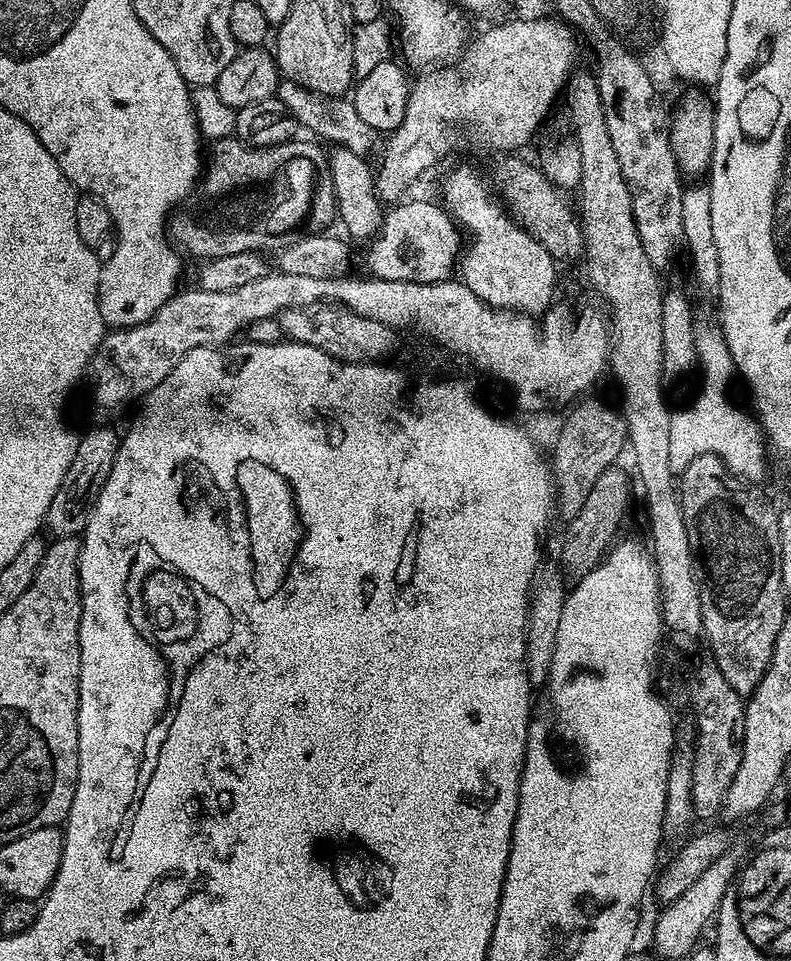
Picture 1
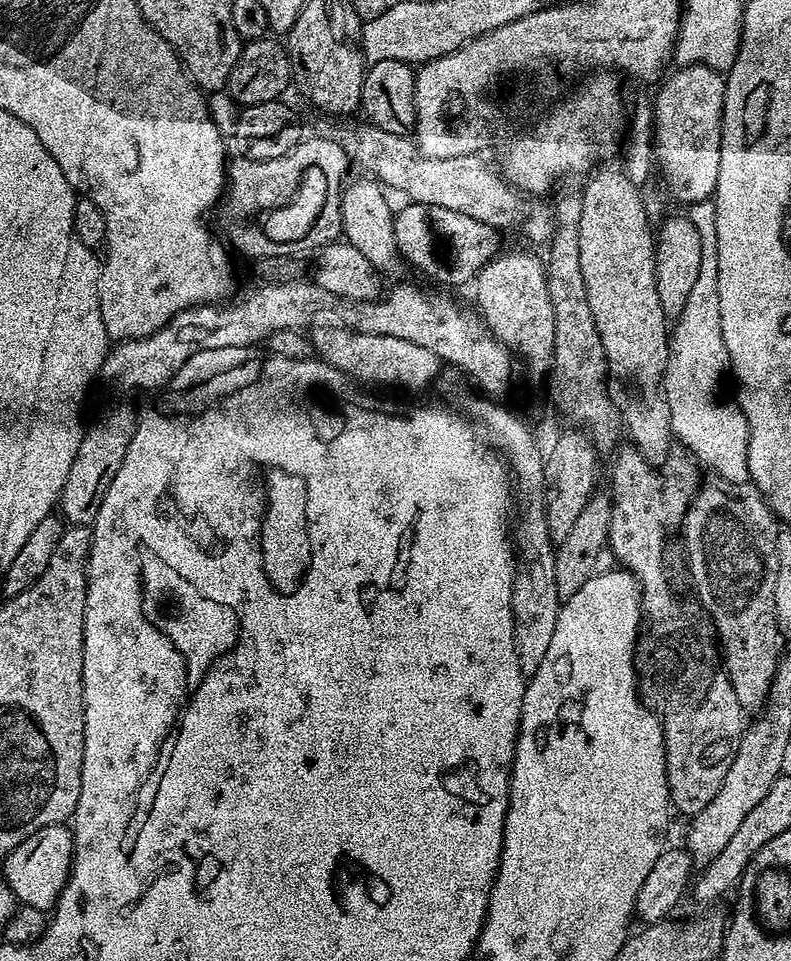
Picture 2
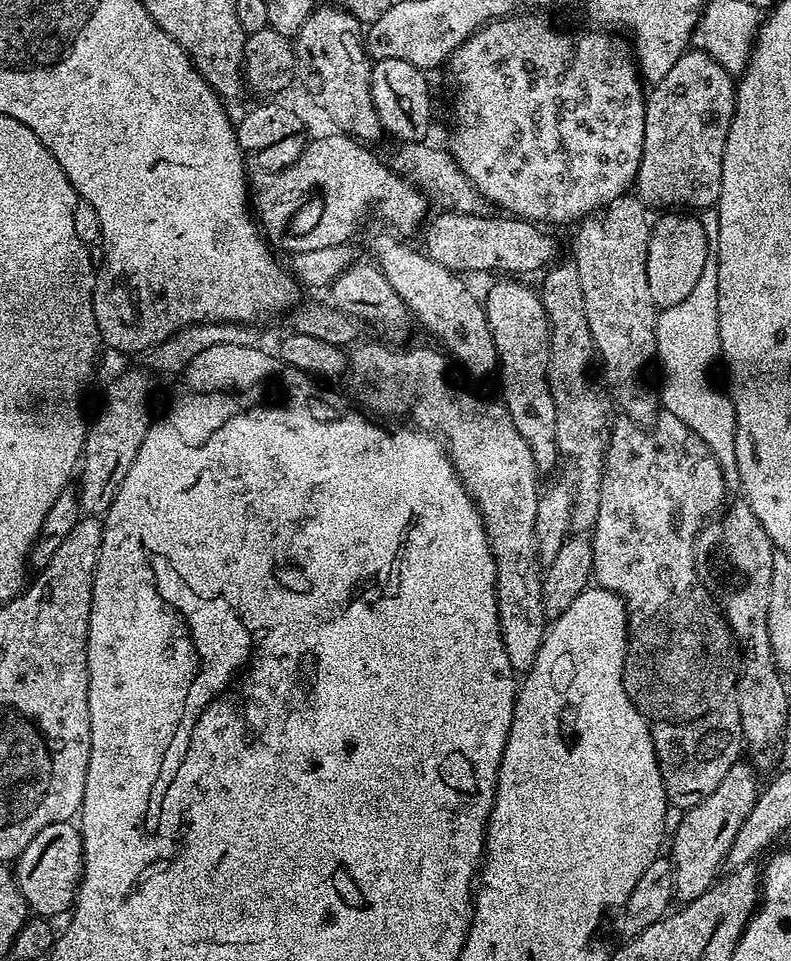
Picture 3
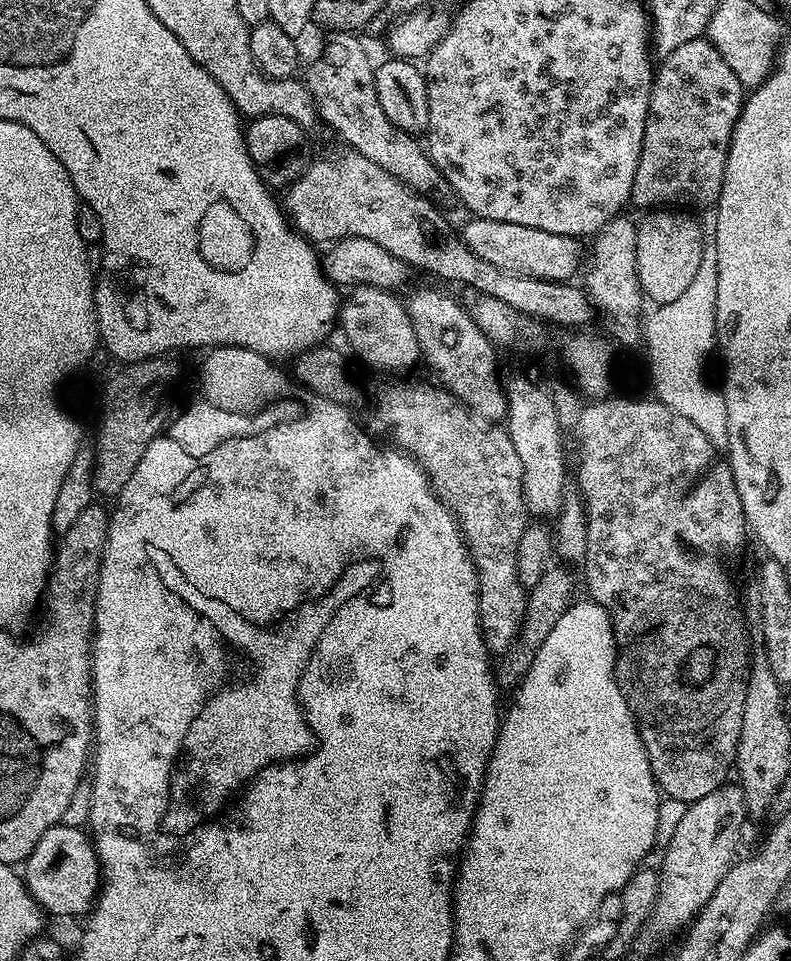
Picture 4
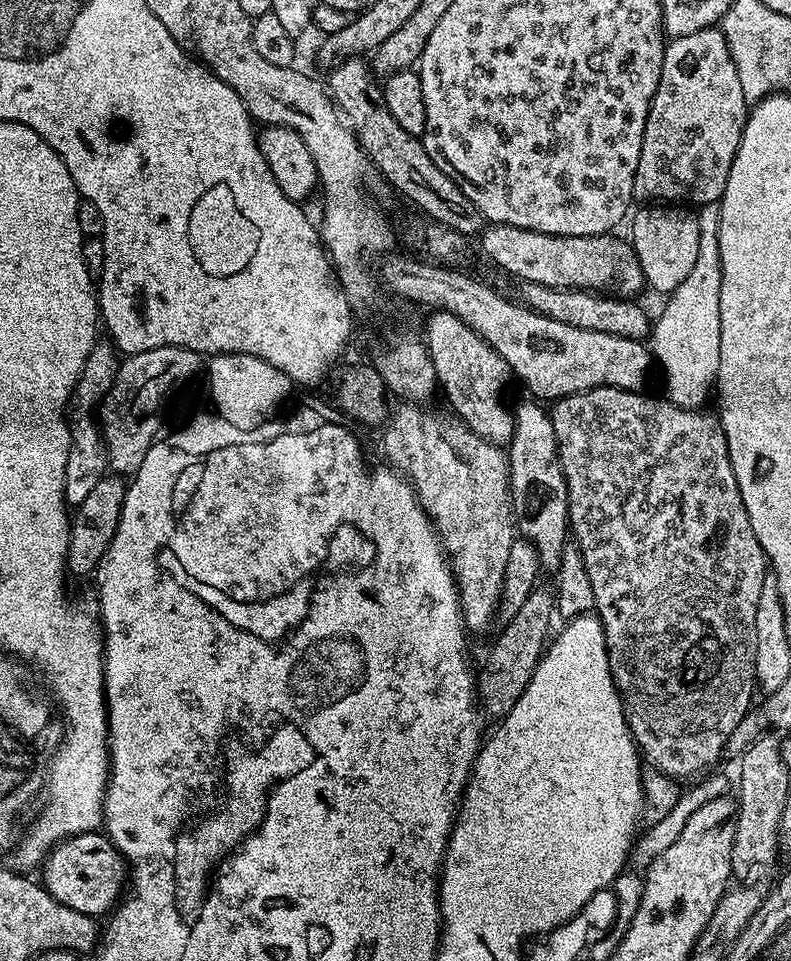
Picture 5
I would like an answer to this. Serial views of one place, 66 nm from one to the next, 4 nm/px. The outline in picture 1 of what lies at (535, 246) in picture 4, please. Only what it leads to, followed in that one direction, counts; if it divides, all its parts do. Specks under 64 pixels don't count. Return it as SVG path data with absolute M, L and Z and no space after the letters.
M407 200L385 211L380 231L367 245L368 268L372 271L369 273L377 280L405 280L419 284L453 279L462 256L461 229L439 203Z

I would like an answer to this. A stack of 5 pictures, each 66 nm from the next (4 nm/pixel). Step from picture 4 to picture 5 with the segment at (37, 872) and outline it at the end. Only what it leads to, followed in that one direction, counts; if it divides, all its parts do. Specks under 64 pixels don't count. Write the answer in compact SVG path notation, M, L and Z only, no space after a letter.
M103 831L83 832L52 847L42 865L45 890L62 906L93 918L104 918L121 903L126 888L124 855L112 845Z

